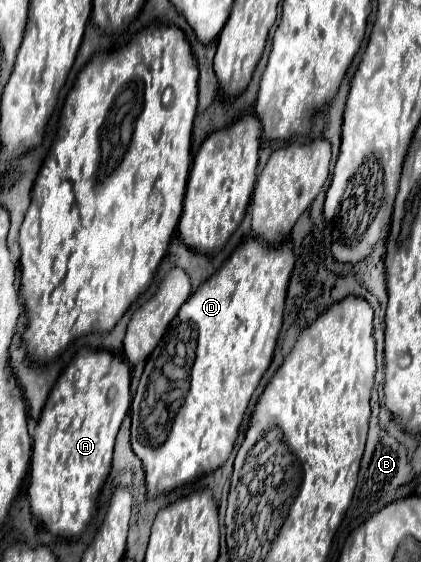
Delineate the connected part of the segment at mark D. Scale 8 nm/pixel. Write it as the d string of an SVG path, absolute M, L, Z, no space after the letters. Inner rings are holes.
M249 239L221 265L221 269L211 275L179 309L173 327L165 333L163 341L155 347L145 365L145 385L159 387L159 407L153 411L151 429L145 433L145 407L131 405L131 447L141 459L147 481L147 497L153 499L159 493L173 491L197 477L203 477L219 469L239 435L239 425L243 421L247 403L259 385L263 373L267 371L277 335L281 329L285 295L289 277L293 271L293 251L289 243L281 247L269 247L259 239ZM191 329L197 329L197 347L191 339Z

